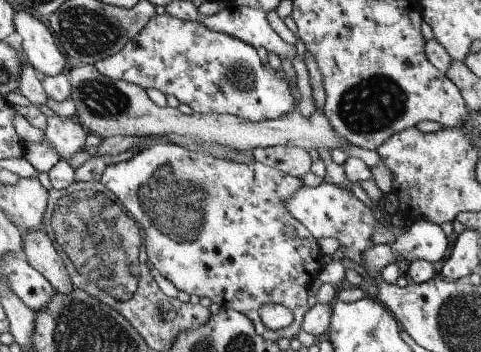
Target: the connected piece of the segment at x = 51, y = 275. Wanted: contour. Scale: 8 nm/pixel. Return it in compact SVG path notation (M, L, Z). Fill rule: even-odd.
M43 230L28 231L23 233L23 241L24 259L27 263L36 269L56 292L64 293L64 295L72 293L74 285L50 237Z

